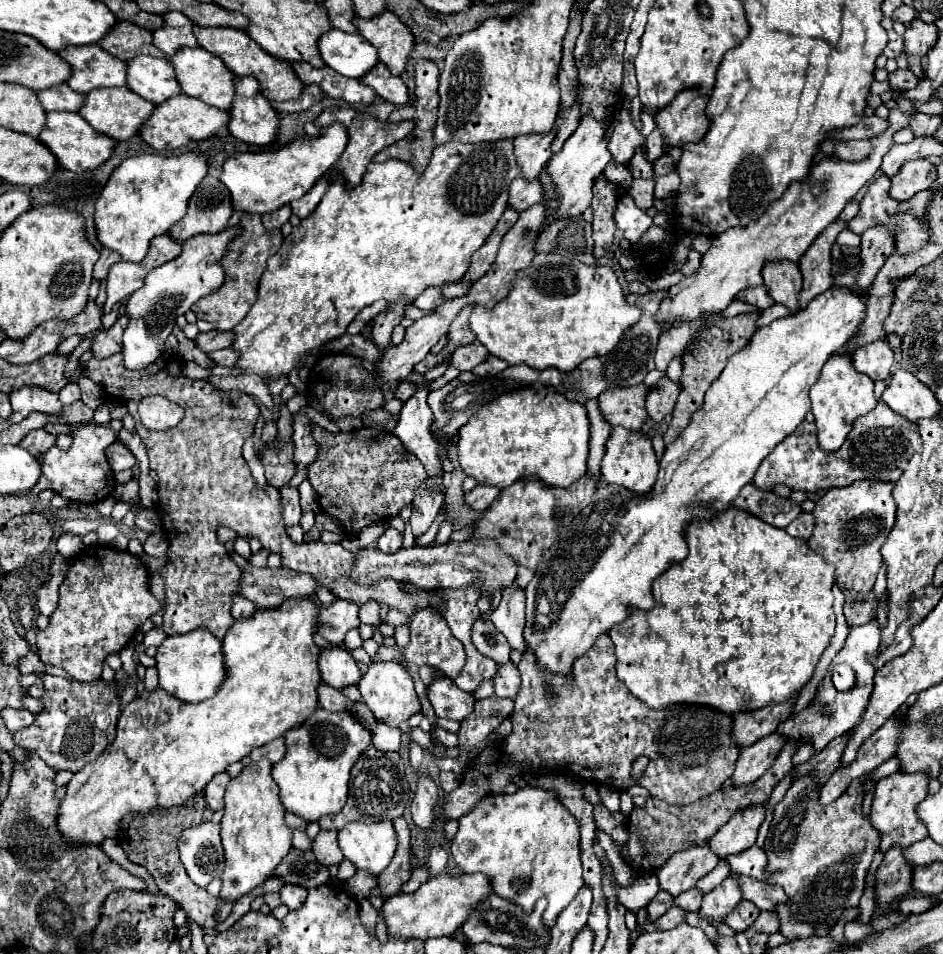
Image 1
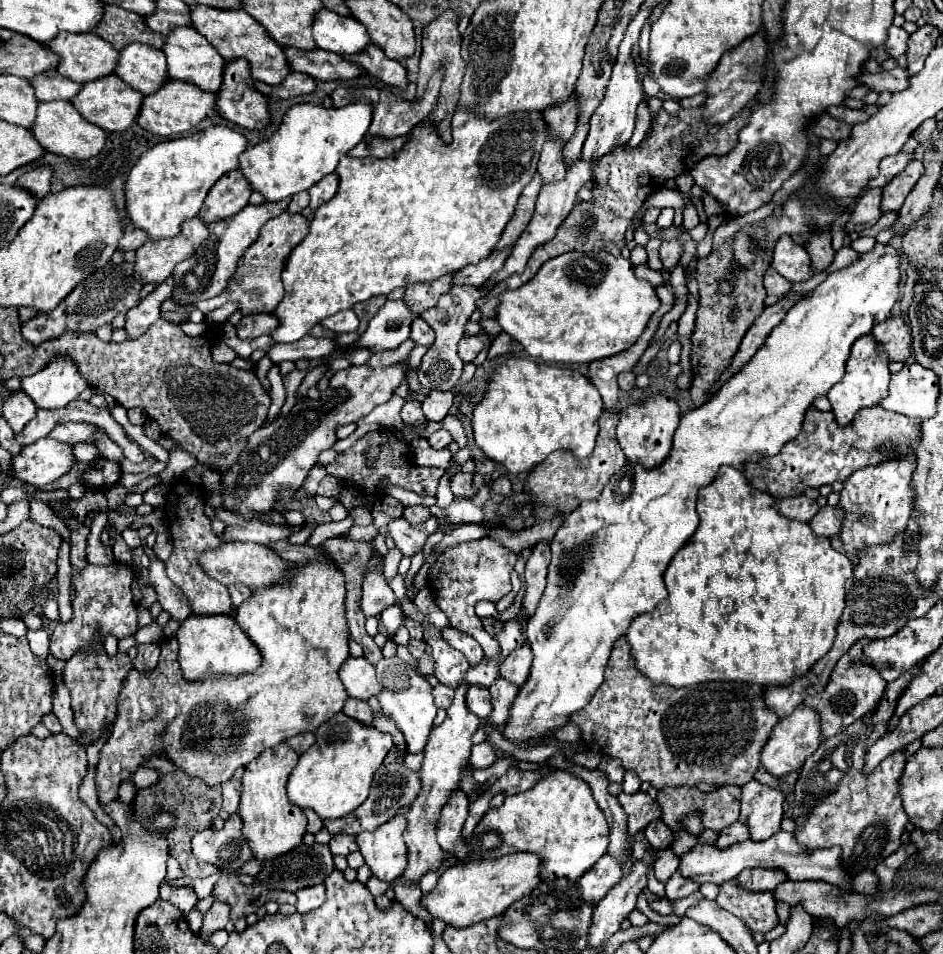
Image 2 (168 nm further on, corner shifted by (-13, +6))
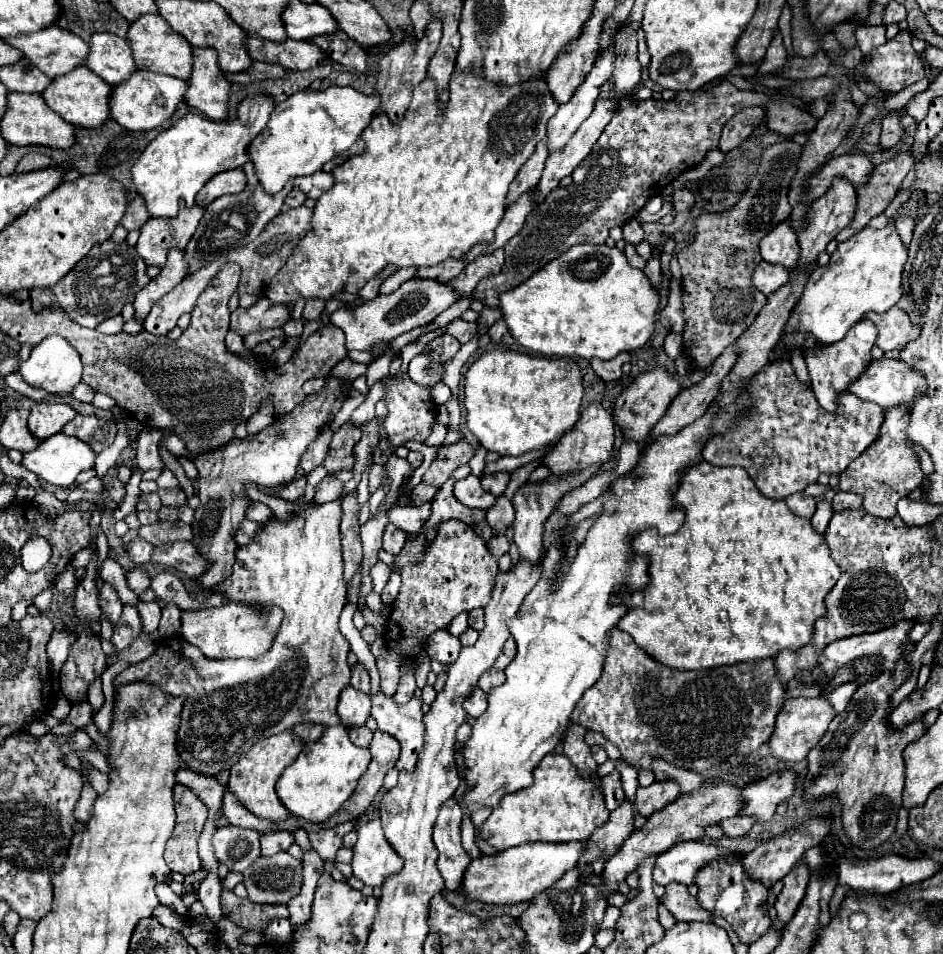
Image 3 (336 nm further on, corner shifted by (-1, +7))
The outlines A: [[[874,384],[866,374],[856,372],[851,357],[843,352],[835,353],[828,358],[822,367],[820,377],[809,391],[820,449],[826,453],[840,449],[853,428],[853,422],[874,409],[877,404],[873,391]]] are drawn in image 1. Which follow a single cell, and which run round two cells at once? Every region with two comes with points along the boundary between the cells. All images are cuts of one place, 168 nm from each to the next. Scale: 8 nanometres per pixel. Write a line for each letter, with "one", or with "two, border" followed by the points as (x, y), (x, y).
A: one

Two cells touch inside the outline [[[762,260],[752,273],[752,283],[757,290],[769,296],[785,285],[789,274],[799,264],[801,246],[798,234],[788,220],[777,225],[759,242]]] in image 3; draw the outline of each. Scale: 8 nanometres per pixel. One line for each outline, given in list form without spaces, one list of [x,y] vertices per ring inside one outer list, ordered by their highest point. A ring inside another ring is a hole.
[[[788,220],[762,237],[759,252],[762,261],[771,265],[782,266],[790,271],[798,266],[801,246],[798,243],[798,234],[789,226]]]
[[[761,260],[757,268],[753,270],[752,283],[757,290],[764,293],[765,296],[769,296],[787,283],[790,272],[785,267],[774,266]]]

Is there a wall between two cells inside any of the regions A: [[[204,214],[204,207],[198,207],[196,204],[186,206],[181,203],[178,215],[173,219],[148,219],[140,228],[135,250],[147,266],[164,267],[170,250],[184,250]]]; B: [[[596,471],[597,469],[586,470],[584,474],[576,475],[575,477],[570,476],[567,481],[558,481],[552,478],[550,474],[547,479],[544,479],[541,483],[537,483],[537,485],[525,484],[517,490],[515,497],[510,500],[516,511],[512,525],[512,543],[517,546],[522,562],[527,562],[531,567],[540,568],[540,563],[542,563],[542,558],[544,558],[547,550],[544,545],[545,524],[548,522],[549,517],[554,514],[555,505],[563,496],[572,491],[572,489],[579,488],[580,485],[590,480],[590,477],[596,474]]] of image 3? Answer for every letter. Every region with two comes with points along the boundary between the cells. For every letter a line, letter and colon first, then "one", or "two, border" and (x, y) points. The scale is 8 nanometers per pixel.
A: one
B: one

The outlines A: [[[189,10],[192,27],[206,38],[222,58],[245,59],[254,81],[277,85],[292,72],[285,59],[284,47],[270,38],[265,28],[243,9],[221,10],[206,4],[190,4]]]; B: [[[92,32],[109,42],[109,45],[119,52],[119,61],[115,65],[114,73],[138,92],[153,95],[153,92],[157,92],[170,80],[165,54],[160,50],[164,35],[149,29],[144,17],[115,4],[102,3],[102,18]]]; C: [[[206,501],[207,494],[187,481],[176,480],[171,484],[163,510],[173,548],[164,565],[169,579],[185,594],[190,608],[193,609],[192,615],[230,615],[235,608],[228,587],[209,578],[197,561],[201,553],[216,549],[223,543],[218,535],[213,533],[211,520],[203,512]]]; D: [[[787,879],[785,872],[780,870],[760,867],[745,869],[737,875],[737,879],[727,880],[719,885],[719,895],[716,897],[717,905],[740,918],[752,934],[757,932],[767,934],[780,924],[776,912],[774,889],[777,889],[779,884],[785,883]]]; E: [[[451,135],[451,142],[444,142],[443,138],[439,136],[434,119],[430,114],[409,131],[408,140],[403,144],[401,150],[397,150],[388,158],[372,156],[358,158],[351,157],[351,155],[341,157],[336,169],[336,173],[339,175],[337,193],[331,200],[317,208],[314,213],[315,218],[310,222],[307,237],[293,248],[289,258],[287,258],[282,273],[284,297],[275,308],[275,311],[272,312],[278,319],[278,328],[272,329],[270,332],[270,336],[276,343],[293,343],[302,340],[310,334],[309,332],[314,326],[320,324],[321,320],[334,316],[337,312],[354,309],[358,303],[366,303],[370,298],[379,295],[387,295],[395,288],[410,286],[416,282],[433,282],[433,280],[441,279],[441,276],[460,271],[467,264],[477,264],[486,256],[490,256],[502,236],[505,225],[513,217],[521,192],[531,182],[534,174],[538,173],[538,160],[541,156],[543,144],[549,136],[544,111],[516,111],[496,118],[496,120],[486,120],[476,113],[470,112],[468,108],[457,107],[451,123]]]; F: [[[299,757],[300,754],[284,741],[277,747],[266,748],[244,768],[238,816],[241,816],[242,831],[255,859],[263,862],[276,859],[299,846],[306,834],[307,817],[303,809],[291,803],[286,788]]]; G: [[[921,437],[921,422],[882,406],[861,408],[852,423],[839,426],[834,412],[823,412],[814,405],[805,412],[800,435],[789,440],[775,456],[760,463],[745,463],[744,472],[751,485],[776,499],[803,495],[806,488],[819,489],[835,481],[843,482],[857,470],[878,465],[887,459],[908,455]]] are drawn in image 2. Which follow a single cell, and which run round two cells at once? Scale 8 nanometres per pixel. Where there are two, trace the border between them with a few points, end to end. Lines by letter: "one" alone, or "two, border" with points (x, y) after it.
A: one
B: two, border (159, 49), (147, 43), (132, 42), (117, 50)
C: one
D: two, border (736, 879), (738, 884), (744, 889), (770, 890), (773, 892)
E: one
F: one
G: one

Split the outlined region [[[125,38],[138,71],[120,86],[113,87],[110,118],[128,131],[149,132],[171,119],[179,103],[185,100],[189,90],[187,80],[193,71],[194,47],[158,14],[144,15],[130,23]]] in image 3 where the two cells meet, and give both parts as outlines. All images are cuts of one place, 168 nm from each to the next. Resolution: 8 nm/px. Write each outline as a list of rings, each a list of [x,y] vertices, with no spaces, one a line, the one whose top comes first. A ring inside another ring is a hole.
[[[148,14],[130,23],[125,36],[133,52],[137,68],[157,74],[189,80],[193,71],[194,47],[183,35],[173,31],[169,23],[158,14]]]
[[[138,69],[127,81],[113,87],[112,99],[109,101],[110,118],[116,119],[128,131],[149,132],[173,117],[188,90],[187,81]]]

